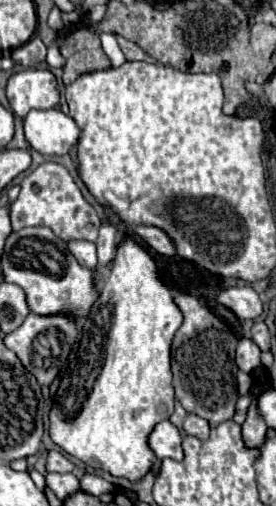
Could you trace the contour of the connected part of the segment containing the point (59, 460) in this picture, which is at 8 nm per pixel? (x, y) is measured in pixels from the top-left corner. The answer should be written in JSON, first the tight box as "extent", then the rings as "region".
{"extent":[46,451,74,473],"region":[[[50,451],[48,453],[48,461],[46,461],[46,469],[48,471],[56,471],[56,473],[70,473],[74,469],[74,465],[60,451]]]}

